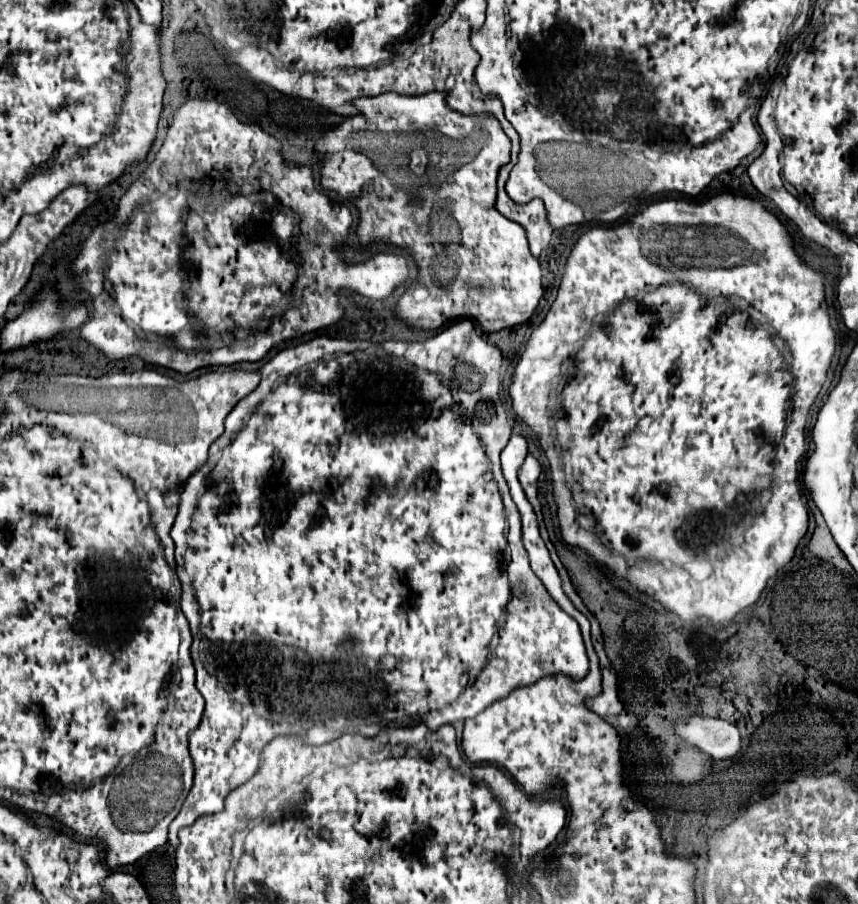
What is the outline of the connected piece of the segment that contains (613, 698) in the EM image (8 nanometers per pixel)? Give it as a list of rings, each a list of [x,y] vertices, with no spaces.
[[[603,653],[601,655],[601,673],[603,673],[603,691],[597,697],[589,697],[585,701],[587,709],[591,709],[593,713],[605,717],[605,715],[619,715],[621,713],[621,703],[617,699],[617,677],[615,673],[609,669],[607,659]]]

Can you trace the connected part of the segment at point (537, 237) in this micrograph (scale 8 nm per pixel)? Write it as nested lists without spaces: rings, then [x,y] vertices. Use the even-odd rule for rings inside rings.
[[[501,183],[503,187],[497,187],[497,203],[495,209],[505,215],[507,219],[519,223],[525,233],[527,233],[527,241],[529,241],[529,249],[533,253],[533,257],[539,257],[541,251],[549,245],[551,239],[551,229],[547,223],[547,217],[543,215],[543,201],[541,199],[533,199],[527,205],[517,205],[509,199],[509,195],[505,193],[505,183]]]

